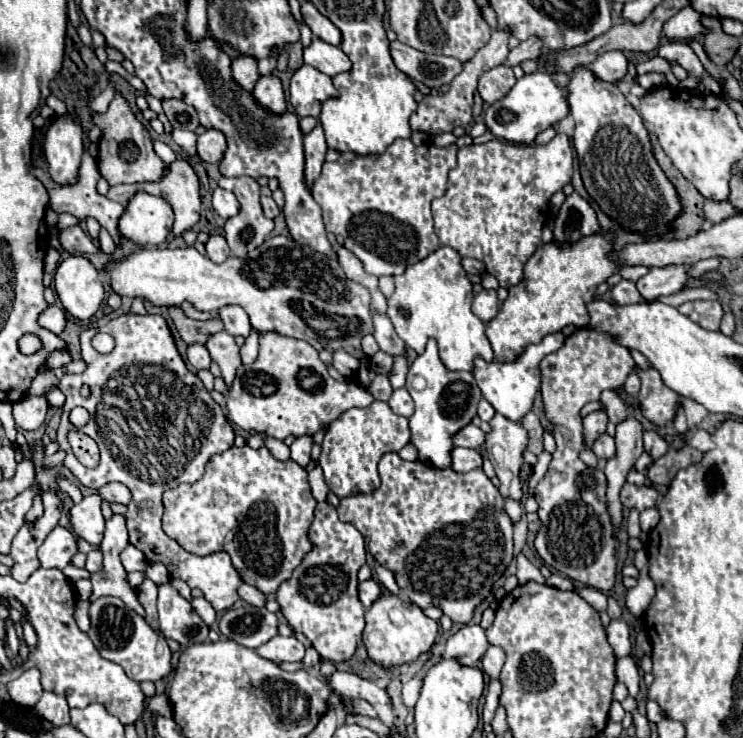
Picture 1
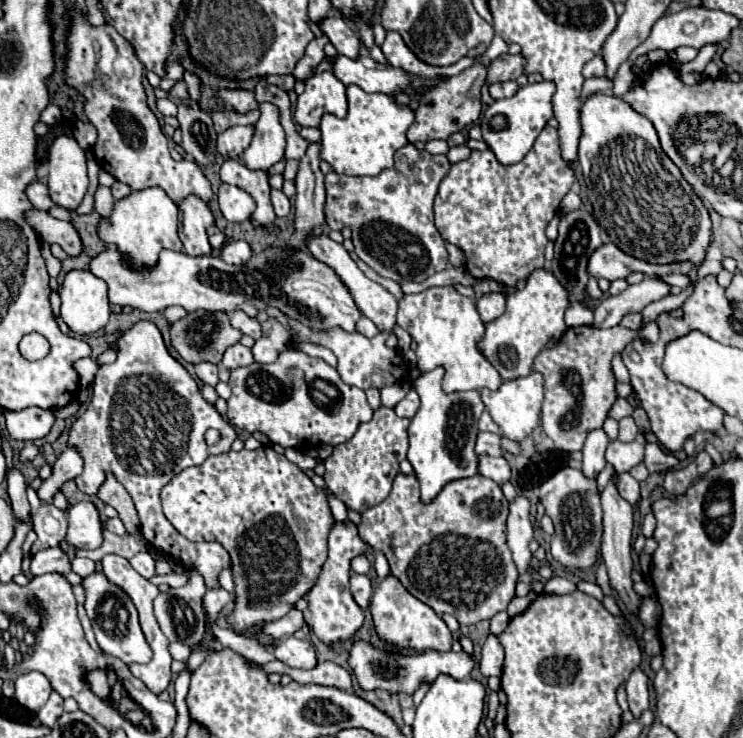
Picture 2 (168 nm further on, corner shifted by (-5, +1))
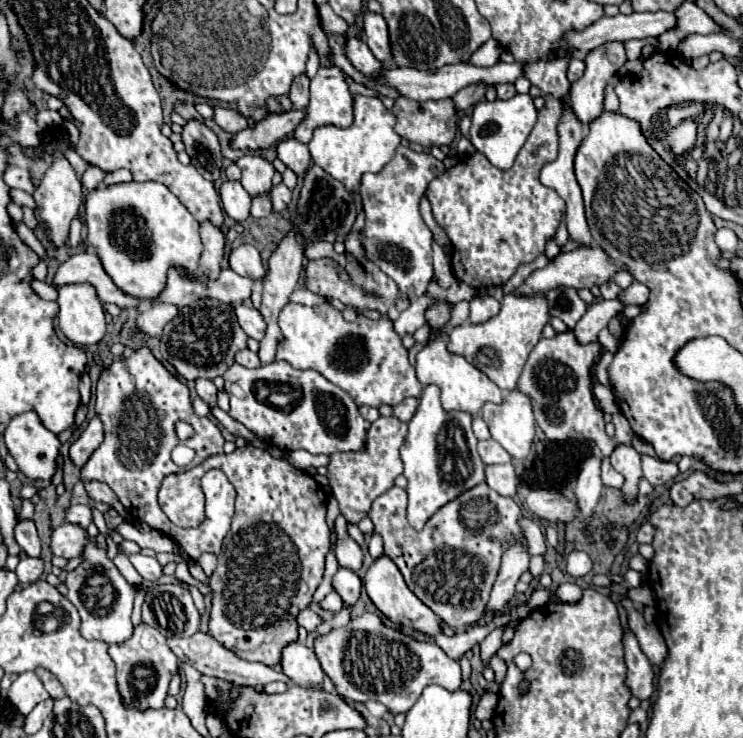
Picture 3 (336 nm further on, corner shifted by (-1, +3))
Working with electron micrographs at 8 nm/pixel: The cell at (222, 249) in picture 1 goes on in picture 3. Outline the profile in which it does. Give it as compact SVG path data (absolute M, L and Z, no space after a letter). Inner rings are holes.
M242 243L242 245L234 247L230 251L228 263L230 263L230 269L236 271L238 275L248 275L248 277L252 277L256 281L262 281L264 271L266 271L256 247L252 247L248 243Z

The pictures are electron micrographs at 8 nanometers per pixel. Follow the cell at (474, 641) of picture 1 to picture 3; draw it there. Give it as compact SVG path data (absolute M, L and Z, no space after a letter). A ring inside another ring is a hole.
M364 613L346 627L332 629L328 635L316 639L314 651L324 673L328 673L344 699L358 703L376 699L394 715L406 713L418 701L422 689L432 683L448 691L456 691L462 683L458 661L450 659L436 643L416 641L386 627L380 617L372 613Z

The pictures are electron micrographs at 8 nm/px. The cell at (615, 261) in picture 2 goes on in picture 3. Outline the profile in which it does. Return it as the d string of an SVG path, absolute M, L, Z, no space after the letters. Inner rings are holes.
M578 247L576 251L558 255L544 269L536 269L516 293L520 293L520 295L544 295L550 289L556 289L558 285L576 287L576 289L584 289L584 287L590 289L594 285L602 285L602 283L610 281L616 273L618 273L618 265L606 255L606 251L602 247Z

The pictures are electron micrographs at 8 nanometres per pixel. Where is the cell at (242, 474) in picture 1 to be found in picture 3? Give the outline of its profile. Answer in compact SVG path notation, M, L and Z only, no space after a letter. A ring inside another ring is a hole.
M246 445L242 449L236 449L232 453L222 453L222 455L212 455L208 457L206 461L202 461L200 465L184 471L184 473L172 473L168 475L164 481L162 481L162 487L158 491L158 503L162 507L162 511L166 513L166 517L178 525L178 527L198 527L202 521L204 521L204 493L200 489L200 479L204 477L204 473L208 469L222 469L224 475L228 477L228 481L232 481L234 489L236 489L236 511L234 511L234 517L232 517L232 527L228 531L228 535L224 537L224 547L222 547L222 555L218 555L218 567L214 571L214 575L210 577L210 587L212 587L212 611L210 611L210 633L220 641L224 643L224 647L236 651L242 659L248 659L248 661L260 661L264 665L270 665L270 667L276 667L280 663L280 651L284 645L296 641L298 637L298 625L296 625L296 615L298 611L306 609L312 601L312 593L316 591L316 587L320 585L322 581L322 575L324 575L324 557L328 553L328 547L330 547L330 531L328 531L328 525L326 525L326 493L324 489L304 471L296 469L294 465L290 465L284 457L272 457L266 449L258 449L254 445Z

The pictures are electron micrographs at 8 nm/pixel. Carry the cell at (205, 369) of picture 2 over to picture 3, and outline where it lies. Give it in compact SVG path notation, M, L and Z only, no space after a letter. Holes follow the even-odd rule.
M196 379L196 393L206 401L210 403L210 407L216 405L216 385L212 383L212 379Z

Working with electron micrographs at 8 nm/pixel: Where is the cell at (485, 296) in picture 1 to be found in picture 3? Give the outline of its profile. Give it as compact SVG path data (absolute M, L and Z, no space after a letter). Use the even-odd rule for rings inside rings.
M476 295L470 301L470 321L472 323L484 323L492 319L500 311L500 303L490 295Z

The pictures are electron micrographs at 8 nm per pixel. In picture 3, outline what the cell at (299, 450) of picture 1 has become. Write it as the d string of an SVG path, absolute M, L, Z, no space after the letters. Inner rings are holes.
M342 513L336 517L336 533L338 533L338 541L336 541L338 563L350 571L358 571L364 561L364 551L354 539L348 537L346 519Z

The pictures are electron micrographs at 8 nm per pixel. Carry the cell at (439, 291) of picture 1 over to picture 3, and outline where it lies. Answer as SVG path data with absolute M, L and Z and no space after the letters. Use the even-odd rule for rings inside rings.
M434 301L428 309L426 309L426 323L432 327L430 339L426 341L424 349L416 355L416 377L422 385L438 385L442 391L442 407L446 411L452 409L464 409L468 413L478 413L480 407L488 401L492 403L500 403L502 401L502 391L500 387L496 387L494 381L490 381L480 369L476 369L474 365L470 365L462 355L456 355L452 351L448 351L448 333L442 331L442 327L448 323L450 315L452 315L454 305L448 301Z

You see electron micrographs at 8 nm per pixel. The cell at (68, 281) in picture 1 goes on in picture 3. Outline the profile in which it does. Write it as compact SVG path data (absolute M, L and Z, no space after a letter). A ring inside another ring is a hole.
M90 283L58 287L58 327L76 345L94 345L106 335L106 313Z

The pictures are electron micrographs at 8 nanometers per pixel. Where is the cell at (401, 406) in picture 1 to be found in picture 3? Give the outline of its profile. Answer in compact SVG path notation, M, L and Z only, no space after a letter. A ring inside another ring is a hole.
M406 397L402 403L398 403L398 405L394 407L394 415L396 415L400 421L408 423L408 421L412 419L414 411L416 411L416 405L418 405L418 399L416 399L416 397Z

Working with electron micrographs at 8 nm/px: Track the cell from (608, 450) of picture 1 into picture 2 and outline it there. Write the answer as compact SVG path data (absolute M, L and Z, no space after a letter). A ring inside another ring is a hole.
M638 435L630 443L610 441L610 445L606 449L606 461L614 467L616 473L630 471L638 463L642 463L642 459L644 459L644 445L646 445L646 441L644 441L642 435Z

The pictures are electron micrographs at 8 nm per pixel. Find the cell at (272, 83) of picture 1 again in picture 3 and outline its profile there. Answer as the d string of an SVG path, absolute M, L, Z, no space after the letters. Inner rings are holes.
M260 153L256 155L242 155L236 165L242 169L242 185L244 189L256 197L258 193L270 191L272 187L272 177L276 173L274 165Z

